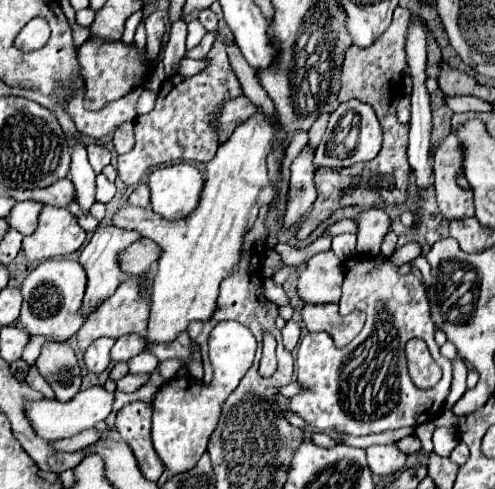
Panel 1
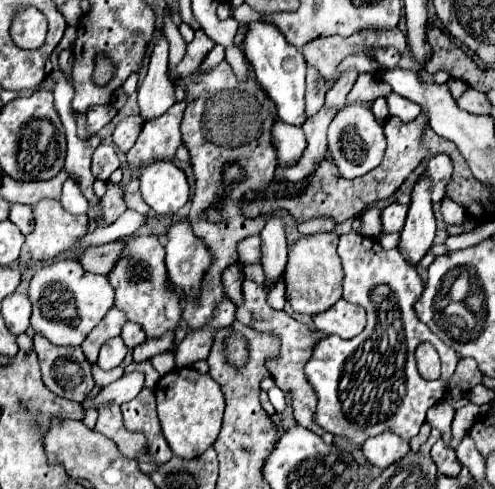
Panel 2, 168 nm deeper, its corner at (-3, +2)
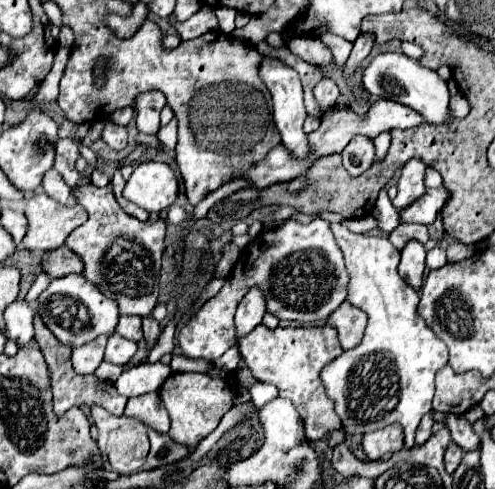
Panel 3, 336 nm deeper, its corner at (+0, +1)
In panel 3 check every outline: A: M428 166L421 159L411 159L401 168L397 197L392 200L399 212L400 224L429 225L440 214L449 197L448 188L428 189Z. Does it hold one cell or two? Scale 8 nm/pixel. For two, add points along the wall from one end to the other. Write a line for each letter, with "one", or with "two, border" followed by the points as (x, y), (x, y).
A: two, border (428, 189), (419, 198), (398, 210)

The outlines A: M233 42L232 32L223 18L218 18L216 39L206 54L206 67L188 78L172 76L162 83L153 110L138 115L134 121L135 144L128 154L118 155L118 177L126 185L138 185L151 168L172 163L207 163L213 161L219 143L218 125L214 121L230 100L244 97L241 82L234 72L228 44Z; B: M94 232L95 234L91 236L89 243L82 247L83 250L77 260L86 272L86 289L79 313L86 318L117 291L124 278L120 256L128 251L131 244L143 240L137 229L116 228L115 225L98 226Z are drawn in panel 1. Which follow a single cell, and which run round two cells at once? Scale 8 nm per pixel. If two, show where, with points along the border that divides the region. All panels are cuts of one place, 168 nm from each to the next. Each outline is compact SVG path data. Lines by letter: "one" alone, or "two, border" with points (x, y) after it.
A: one
B: one

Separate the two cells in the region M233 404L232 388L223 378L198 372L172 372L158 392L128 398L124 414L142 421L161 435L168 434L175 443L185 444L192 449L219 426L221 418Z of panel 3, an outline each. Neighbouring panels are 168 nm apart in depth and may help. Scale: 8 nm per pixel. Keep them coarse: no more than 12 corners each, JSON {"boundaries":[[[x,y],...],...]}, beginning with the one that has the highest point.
{"boundaries":[[[172,372],[170,439],[195,448],[234,404],[226,380]],[[158,392],[128,398],[124,414],[168,434],[170,417]]]}

